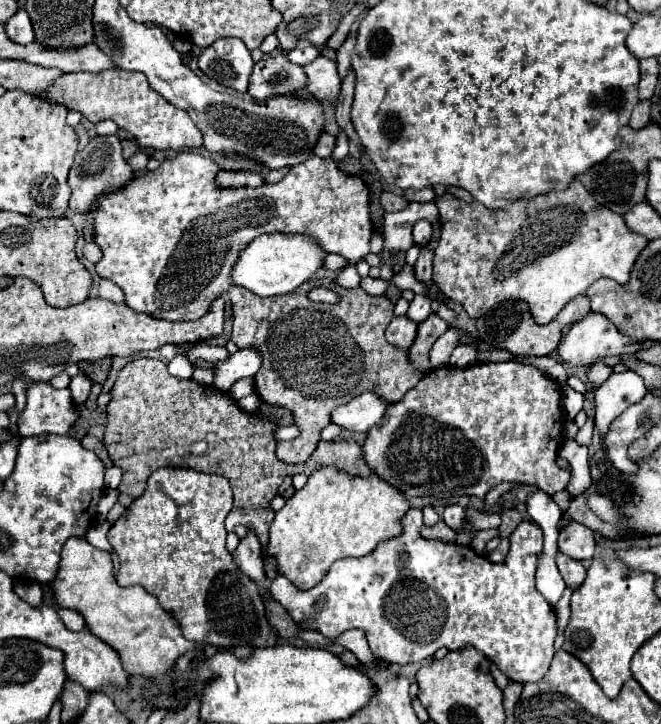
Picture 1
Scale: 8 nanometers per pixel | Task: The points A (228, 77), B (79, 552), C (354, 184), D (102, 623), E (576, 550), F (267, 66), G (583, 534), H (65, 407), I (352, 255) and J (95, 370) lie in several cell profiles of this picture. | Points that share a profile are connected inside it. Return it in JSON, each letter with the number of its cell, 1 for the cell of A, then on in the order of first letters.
{"A":1,"B":2,"C":3,"D":2,"E":4,"F":5,"G":4,"H":6,"I":3,"J":7}

